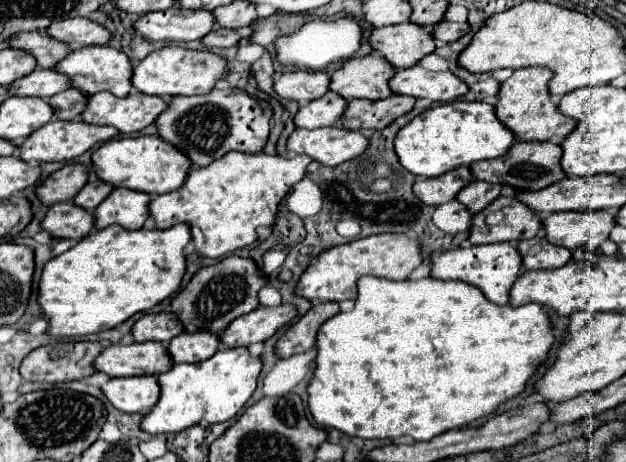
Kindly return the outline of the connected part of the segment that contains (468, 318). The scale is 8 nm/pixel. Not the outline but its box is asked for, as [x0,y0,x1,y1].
[307,277,553,441]

